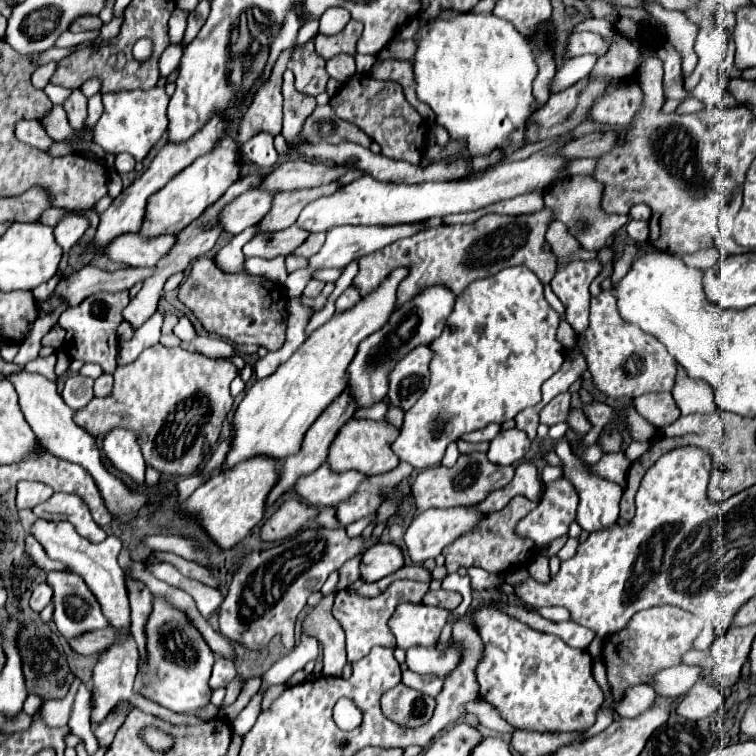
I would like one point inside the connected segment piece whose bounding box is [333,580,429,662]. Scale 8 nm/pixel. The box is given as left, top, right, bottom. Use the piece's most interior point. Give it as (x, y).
(364, 620)

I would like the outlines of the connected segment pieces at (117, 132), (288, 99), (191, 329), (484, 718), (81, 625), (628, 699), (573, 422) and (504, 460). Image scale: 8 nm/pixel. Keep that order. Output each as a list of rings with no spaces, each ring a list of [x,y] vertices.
[[[155,86],[151,90],[119,90],[115,94],[103,94],[105,112],[95,124],[95,144],[99,144],[107,154],[127,152],[141,162],[167,128],[167,104],[169,96],[163,86]]]
[[[285,70],[283,74],[283,130],[281,134],[289,144],[295,144],[299,140],[299,130],[305,122],[305,118],[315,110],[315,98],[299,92],[295,88],[295,76],[291,70]]]
[[[181,316],[181,320],[179,320],[179,324],[175,326],[175,336],[179,336],[181,340],[193,340],[193,338],[197,338],[197,330],[195,330],[195,326],[193,326],[193,322],[191,322],[191,318],[189,316]]]
[[[481,698],[469,702],[469,704],[467,704],[467,712],[475,714],[475,716],[479,718],[479,722],[481,722],[485,728],[489,728],[489,730],[503,732],[503,734],[511,734],[511,732],[513,732],[513,728],[511,728],[507,722],[503,722],[503,718],[499,718],[499,712],[497,712],[491,704],[483,702]]]
[[[49,572],[47,574],[47,582],[49,586],[53,586],[53,600],[55,600],[55,614],[53,614],[53,622],[57,624],[59,632],[71,640],[71,638],[79,638],[83,636],[85,632],[91,632],[91,630],[103,630],[109,626],[105,614],[101,612],[99,608],[99,602],[95,598],[95,594],[87,588],[87,584],[83,582],[83,578],[79,578],[77,574],[73,572]]]
[[[637,686],[625,694],[619,704],[619,716],[623,718],[637,718],[645,710],[649,710],[655,702],[655,690],[651,686]]]
[[[571,408],[571,414],[569,414],[567,422],[575,432],[581,432],[581,434],[587,434],[591,430],[591,422],[583,416],[581,408]]]
[[[511,428],[511,430],[501,430],[493,438],[487,454],[489,454],[491,462],[507,466],[507,464],[515,464],[515,462],[523,460],[529,450],[531,450],[531,440],[529,440],[527,432],[523,432],[519,428]]]

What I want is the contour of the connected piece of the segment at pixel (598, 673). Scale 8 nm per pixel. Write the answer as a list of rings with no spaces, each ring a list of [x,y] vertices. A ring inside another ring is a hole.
[[[595,660],[595,662],[593,662],[592,674],[595,676],[597,684],[605,690],[605,696],[607,696],[609,684],[607,684],[607,678],[605,678],[605,666],[603,666],[603,662],[601,662],[601,660]]]

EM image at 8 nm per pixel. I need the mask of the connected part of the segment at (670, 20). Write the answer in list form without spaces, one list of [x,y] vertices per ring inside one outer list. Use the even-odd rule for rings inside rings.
[[[653,4],[653,8],[649,6],[647,12],[651,12],[657,20],[661,20],[667,26],[667,40],[681,52],[683,74],[689,76],[697,66],[697,54],[693,50],[697,26],[683,12],[667,12],[667,10],[661,10],[661,6],[655,6],[655,4]]]

